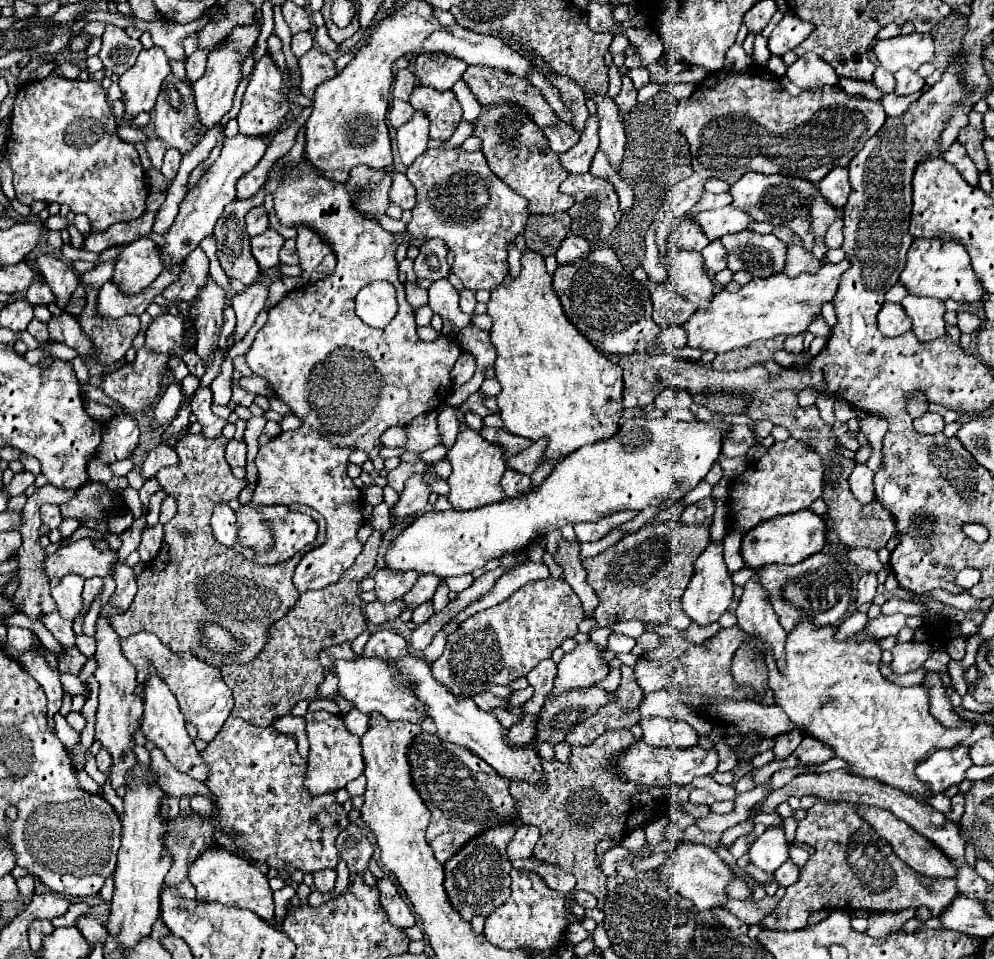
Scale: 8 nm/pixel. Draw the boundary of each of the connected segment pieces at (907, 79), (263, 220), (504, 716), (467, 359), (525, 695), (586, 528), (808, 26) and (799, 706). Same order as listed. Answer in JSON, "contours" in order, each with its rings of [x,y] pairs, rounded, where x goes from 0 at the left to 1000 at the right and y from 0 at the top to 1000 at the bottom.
{"contours":[[[[909,70],[907,74],[899,76],[899,80],[901,80],[901,97],[903,99],[915,99],[915,97],[928,95],[928,91],[930,91],[930,82],[920,72]]],[[[256,216],[247,222],[247,241],[252,247],[262,245],[264,241],[270,239],[270,226],[268,226],[268,218],[266,216]]],[[[503,737],[501,739],[495,739],[493,743],[503,752],[505,758],[513,758],[513,756],[517,756],[521,752],[521,746],[517,746],[517,743],[509,741],[509,739],[503,739]]],[[[465,366],[465,370],[461,372],[457,385],[455,385],[455,397],[457,401],[465,401],[469,399],[479,387],[479,376],[477,376],[477,370],[473,366]]],[[[529,716],[527,721],[517,721],[513,727],[509,727],[509,739],[525,737],[535,727],[535,716]]],[[[632,533],[632,535],[616,535],[600,545],[579,545],[577,547],[577,554],[579,554],[579,560],[584,566],[588,564],[602,564],[606,562],[608,558],[612,558],[616,552],[624,550],[626,545],[634,543],[640,539],[640,533]]],[[[791,14],[787,18],[787,22],[775,34],[775,39],[773,39],[773,51],[779,57],[789,57],[791,53],[795,53],[803,45],[807,45],[807,41],[811,41],[817,30],[819,30],[817,24],[805,22],[801,16]]],[[[805,648],[801,656],[793,662],[791,668],[791,698],[785,702],[777,687],[775,687],[775,710],[773,716],[779,721],[779,731],[785,735],[797,754],[807,758],[807,762],[825,775],[839,781],[841,789],[849,791],[853,796],[853,804],[857,808],[875,810],[889,819],[901,821],[909,825],[911,829],[926,829],[930,833],[930,839],[936,839],[938,825],[932,816],[924,814],[920,808],[920,802],[926,794],[930,794],[938,783],[948,779],[962,779],[966,777],[976,764],[978,758],[970,756],[964,760],[952,760],[948,758],[934,741],[934,721],[928,714],[918,716],[905,716],[883,700],[887,677],[883,675],[883,668],[873,666],[867,670],[859,670],[859,664],[853,664],[851,668],[839,668],[839,654],[819,654],[813,648]]]]}

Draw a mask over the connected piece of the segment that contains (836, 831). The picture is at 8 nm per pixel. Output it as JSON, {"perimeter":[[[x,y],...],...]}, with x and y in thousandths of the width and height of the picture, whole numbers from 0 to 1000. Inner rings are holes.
{"perimeter":[[[857,837],[819,839],[803,858],[801,877],[817,881],[821,887],[805,906],[805,914],[791,927],[781,950],[765,965],[781,971],[801,971],[811,967],[813,954],[825,948],[849,950],[907,950],[932,944],[940,954],[964,933],[962,917],[936,917],[907,900],[897,883],[859,846]]]}

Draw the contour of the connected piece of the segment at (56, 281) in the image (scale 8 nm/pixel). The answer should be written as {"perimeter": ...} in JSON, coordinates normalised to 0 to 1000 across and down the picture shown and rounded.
{"perimeter":[[[40,266],[36,272],[38,272],[38,278],[40,278],[46,295],[50,297],[50,301],[56,308],[56,318],[60,322],[66,322],[74,303],[78,301],[76,283],[54,266]]]}

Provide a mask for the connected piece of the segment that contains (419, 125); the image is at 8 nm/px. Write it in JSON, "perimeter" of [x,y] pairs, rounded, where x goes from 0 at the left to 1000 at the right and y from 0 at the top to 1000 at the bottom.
{"perimeter":[[[416,116],[412,126],[398,135],[398,145],[400,145],[400,157],[404,164],[404,170],[410,174],[431,153],[429,151],[431,149],[431,124],[429,124],[429,120],[425,116]]]}

